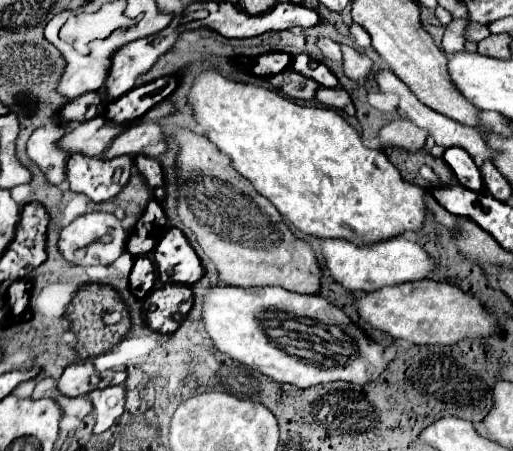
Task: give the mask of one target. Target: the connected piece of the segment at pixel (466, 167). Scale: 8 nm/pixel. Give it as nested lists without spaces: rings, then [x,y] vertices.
[[[449,148],[449,150],[445,150],[443,160],[449,164],[449,168],[453,168],[457,180],[465,188],[475,190],[475,192],[483,192],[485,190],[483,180],[481,180],[481,172],[479,172],[479,168],[475,166],[475,162],[471,160],[471,156],[465,150]]]

